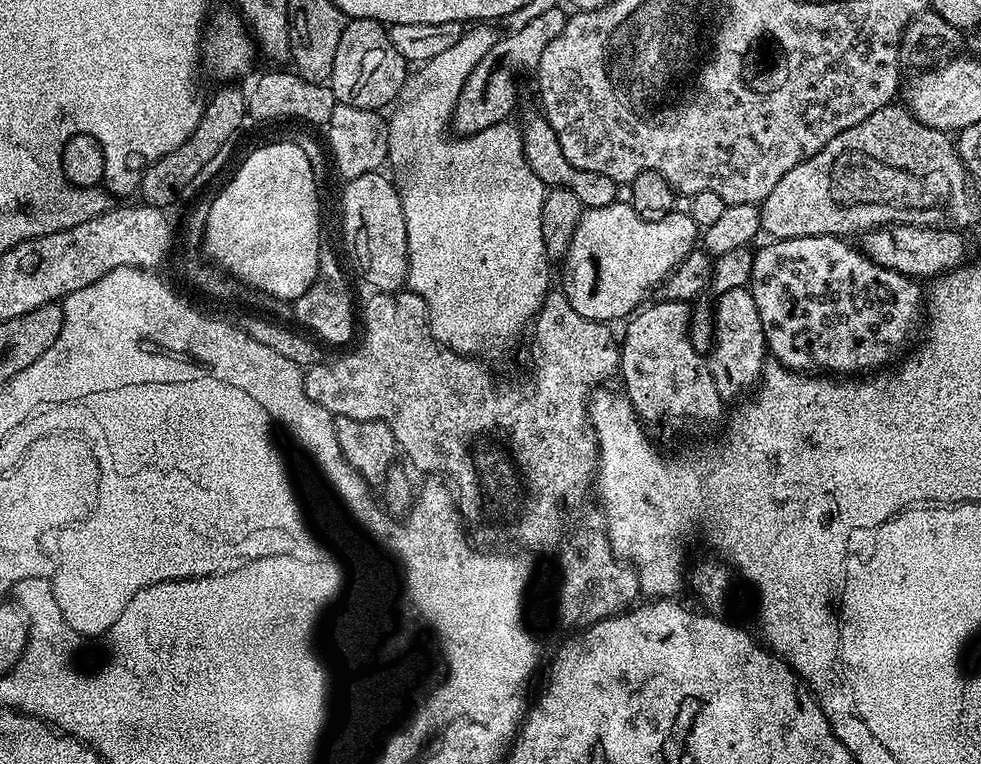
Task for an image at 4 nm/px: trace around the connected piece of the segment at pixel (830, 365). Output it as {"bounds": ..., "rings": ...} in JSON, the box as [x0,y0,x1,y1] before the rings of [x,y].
{"bounds":[750,236,926,374],"rings":[[[807,236],[806,238],[772,240],[764,243],[768,244],[762,245],[760,249],[757,247],[752,257],[750,291],[754,298],[754,306],[758,306],[758,318],[762,318],[762,330],[767,351],[775,363],[790,369],[791,372],[801,374],[868,374],[873,370],[880,370],[891,365],[909,347],[908,339],[915,334],[916,327],[918,327],[917,332],[921,327],[922,313],[926,308],[925,293],[922,288],[920,292],[919,286],[916,285],[919,283],[913,277],[903,276],[901,272],[895,272],[886,266],[878,266],[873,260],[866,258],[866,254],[861,252],[855,243],[838,236]]]}

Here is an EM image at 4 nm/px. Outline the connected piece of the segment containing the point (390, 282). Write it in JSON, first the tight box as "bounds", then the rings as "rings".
{"bounds":[340,170,408,292],"rings":[[[380,170],[367,172],[343,185],[340,216],[344,219],[344,248],[357,274],[369,284],[369,289],[398,292],[408,279],[406,220],[397,185],[382,173]]]}

